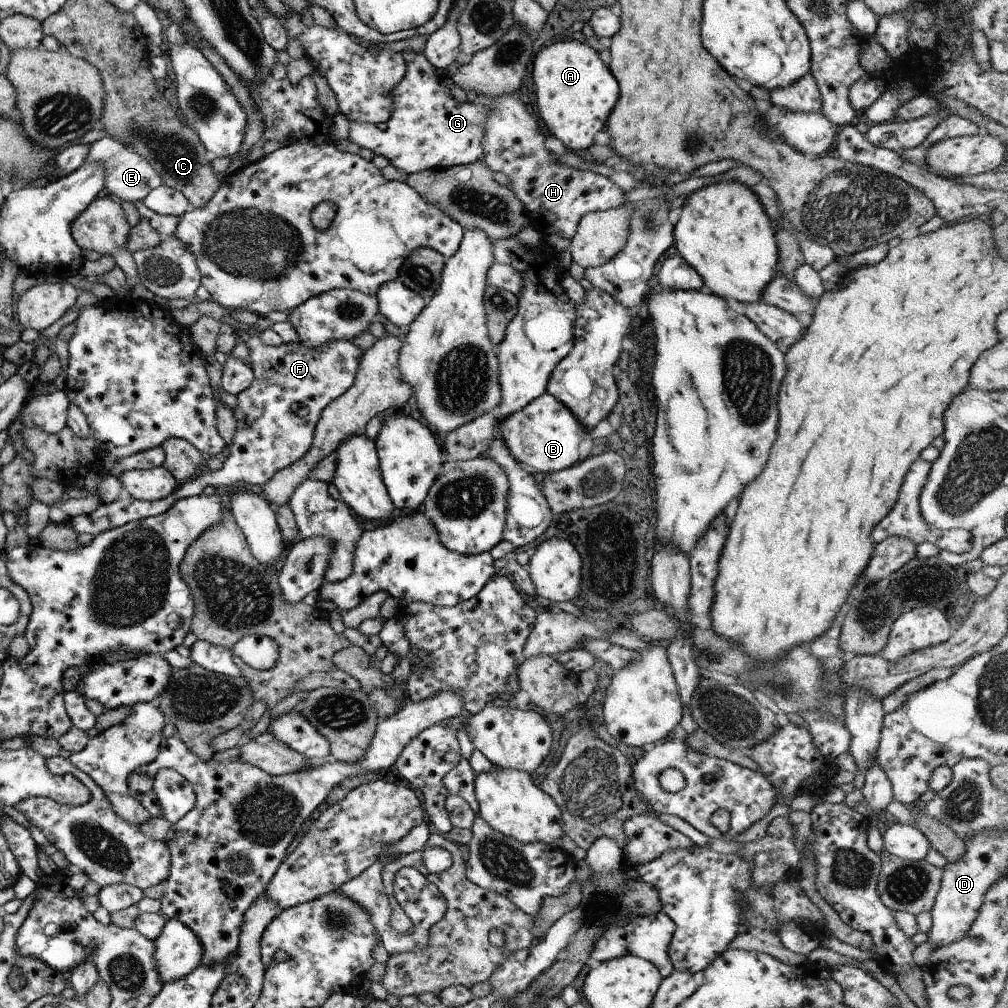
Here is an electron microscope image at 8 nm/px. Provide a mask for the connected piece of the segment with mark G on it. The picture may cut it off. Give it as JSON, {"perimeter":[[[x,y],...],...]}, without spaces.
{"perimeter":[[[402,52],[406,62],[406,74],[402,82],[392,90],[394,112],[387,122],[387,129],[382,131],[366,122],[350,122],[350,140],[362,149],[368,149],[376,156],[387,158],[394,168],[407,175],[424,170],[438,170],[448,167],[474,164],[484,158],[484,124],[488,122],[488,112],[470,100],[458,102],[448,88],[442,86],[436,68],[430,64],[423,52]]]}

